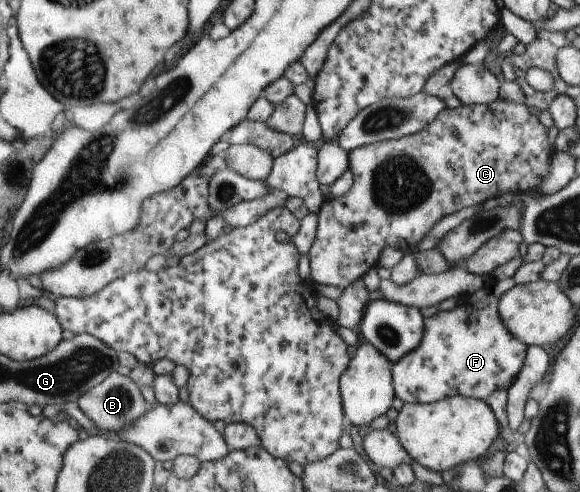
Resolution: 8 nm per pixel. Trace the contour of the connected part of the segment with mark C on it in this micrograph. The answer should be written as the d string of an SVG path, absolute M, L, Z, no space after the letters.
M505 100L462 105L457 109L442 109L427 127L416 134L353 150L350 153L353 186L342 196L327 199L318 213L316 238L307 255L312 281L344 290L361 280L371 267L378 265L377 259L383 249L408 248L413 253L417 242L433 224L463 207L479 206L503 193L513 193L526 205L531 197L539 195L537 189L548 175L552 156L546 127L537 118L527 111L526 105Z

